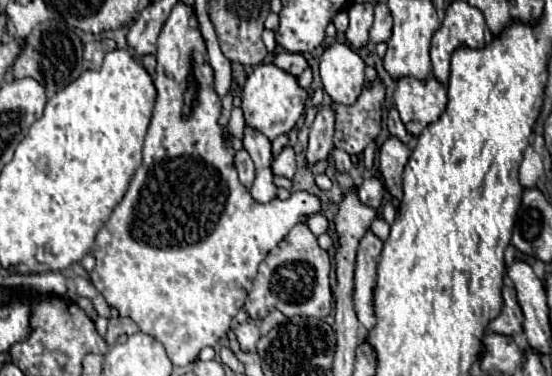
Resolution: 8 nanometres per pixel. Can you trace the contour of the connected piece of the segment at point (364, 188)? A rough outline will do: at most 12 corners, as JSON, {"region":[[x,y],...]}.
{"region":[[367,177],[359,185],[361,203],[377,209],[383,203],[383,183]]}

